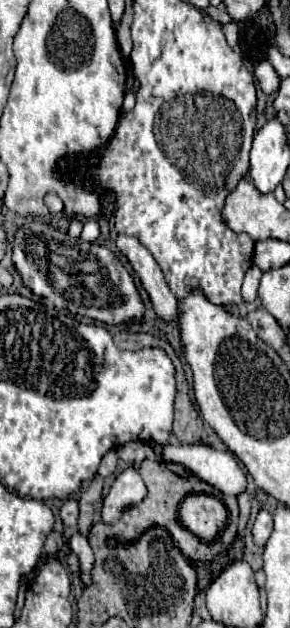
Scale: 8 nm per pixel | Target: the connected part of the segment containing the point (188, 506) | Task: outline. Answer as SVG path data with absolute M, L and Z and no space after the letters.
M194 493L180 505L180 523L204 541L212 541L226 521L226 507L212 495Z

